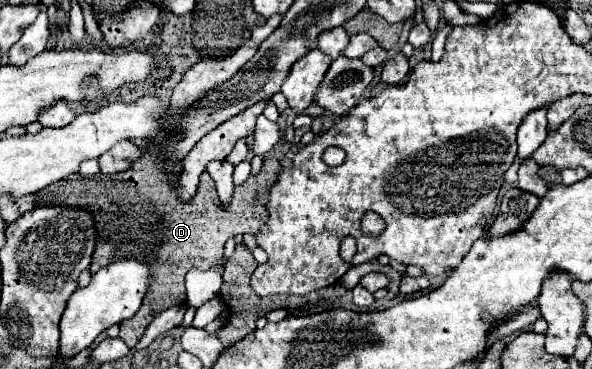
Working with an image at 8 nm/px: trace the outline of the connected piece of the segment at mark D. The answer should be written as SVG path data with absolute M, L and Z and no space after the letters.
M147 155L135 163L133 169L127 173L117 173L115 177L101 173L95 175L95 179L75 175L53 183L35 193L35 207L77 207L93 215L97 245L91 257L91 273L97 273L103 265L109 265L117 257L159 257L159 265L155 265L157 281L151 285L147 301L143 301L143 307L135 317L119 325L119 337L133 349L155 315L187 301L185 275L189 269L211 269L221 261L223 245L231 237L259 233L261 225L265 225L269 217L265 203L269 201L269 191L275 185L279 171L281 163L275 157L267 157L257 177L249 177L241 187L235 187L235 195L229 205L219 201L211 175L202 173L195 197L191 201L183 201L179 199L179 183L169 181L165 161Z

